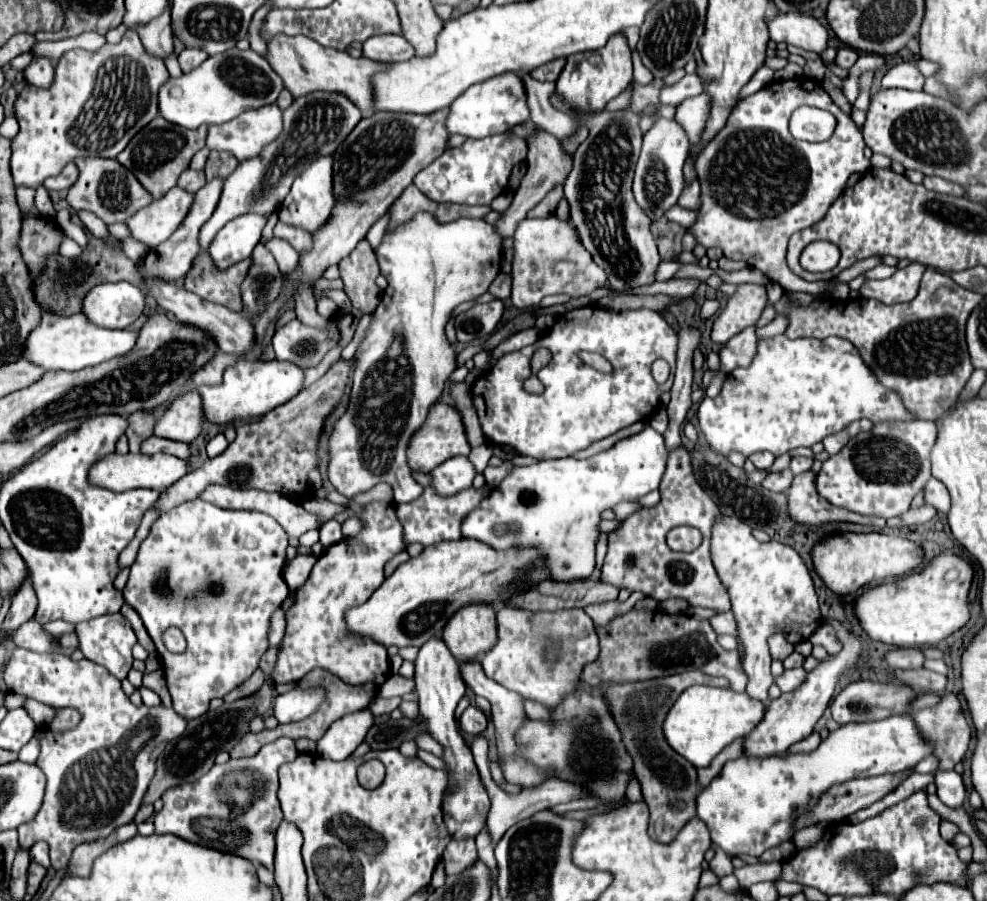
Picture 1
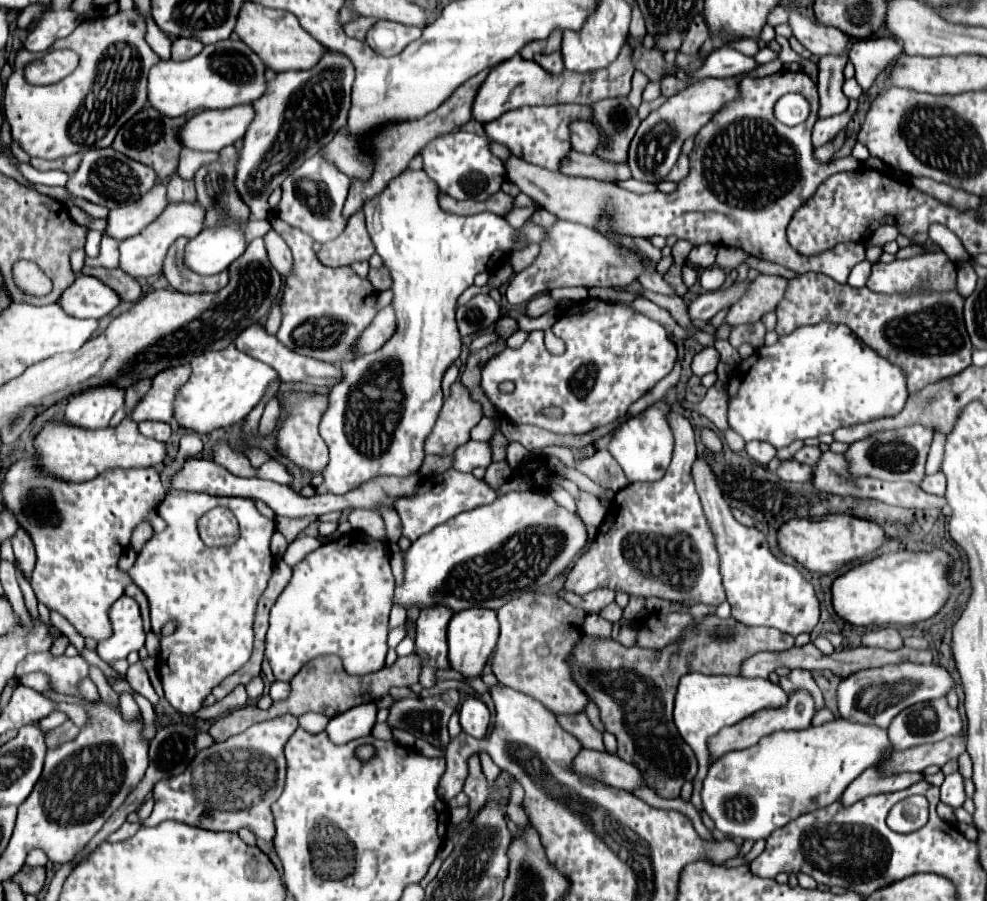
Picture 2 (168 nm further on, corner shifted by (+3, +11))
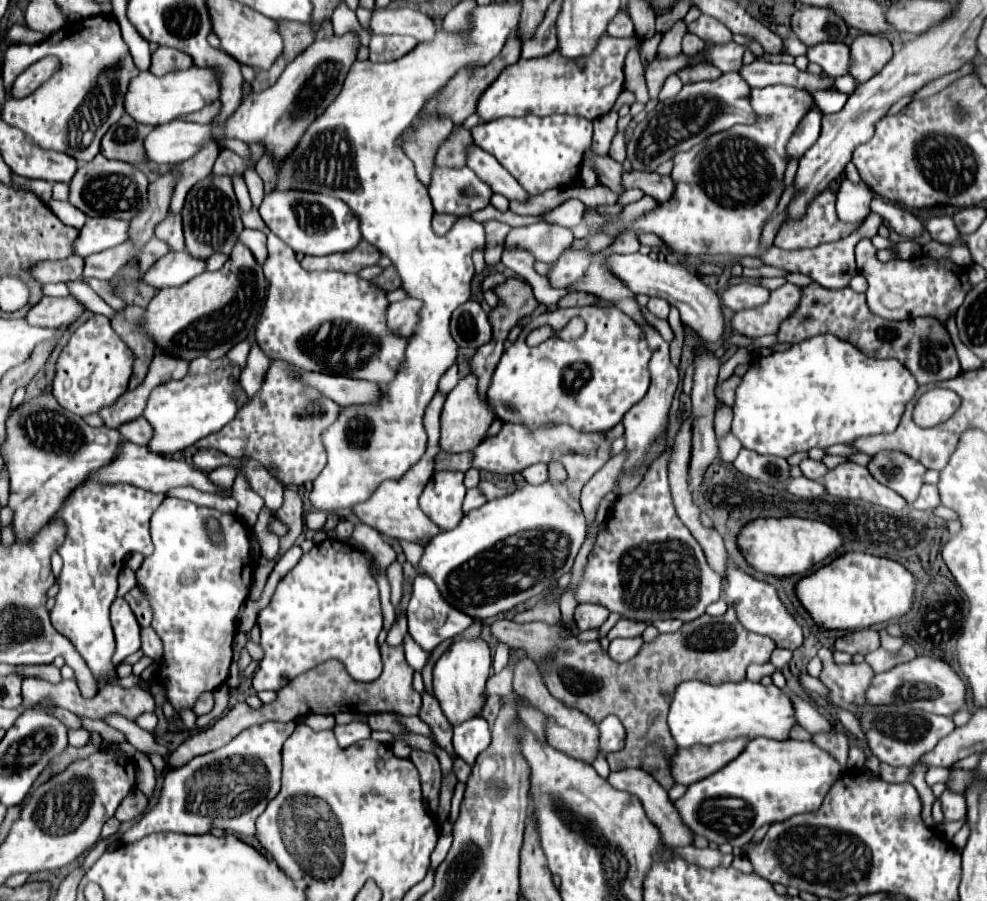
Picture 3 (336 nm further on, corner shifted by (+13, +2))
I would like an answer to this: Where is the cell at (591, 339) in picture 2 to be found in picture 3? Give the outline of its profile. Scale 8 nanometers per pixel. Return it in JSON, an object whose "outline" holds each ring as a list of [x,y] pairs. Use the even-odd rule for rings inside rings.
{"outline":[[[577,307],[559,309],[555,313],[545,311],[541,315],[533,315],[523,325],[513,347],[503,353],[487,391],[487,403],[505,423],[521,423],[527,427],[571,425],[585,433],[609,431],[645,397],[651,383],[649,359],[651,351],[643,329],[617,307]],[[575,315],[579,315],[587,325],[579,339],[563,341],[559,335],[553,335],[537,347],[527,347],[525,337],[533,329],[549,325],[559,333]],[[505,403],[511,403],[515,413],[507,411]]]}

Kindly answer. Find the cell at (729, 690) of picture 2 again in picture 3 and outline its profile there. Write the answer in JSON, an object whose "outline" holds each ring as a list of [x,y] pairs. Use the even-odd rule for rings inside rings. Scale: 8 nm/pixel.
{"outline":[[[683,681],[677,685],[671,707],[669,707],[669,729],[677,747],[685,749],[691,745],[713,745],[739,735],[747,737],[769,737],[783,741],[789,729],[795,725],[793,705],[785,691],[775,685],[763,687],[761,683],[719,683],[711,685],[705,681]]]}

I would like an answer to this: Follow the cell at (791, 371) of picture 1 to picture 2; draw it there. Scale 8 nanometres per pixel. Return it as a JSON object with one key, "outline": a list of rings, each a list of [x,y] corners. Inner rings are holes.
{"outline":[[[843,324],[803,326],[787,336],[781,336],[777,344],[755,350],[755,354],[743,360],[739,370],[733,374],[727,394],[729,426],[741,434],[745,442],[761,440],[773,444],[775,448],[789,446],[795,440],[833,434],[843,426],[895,416],[903,410],[909,396],[905,372],[869,346],[863,346],[861,340],[855,338],[855,334]]]}

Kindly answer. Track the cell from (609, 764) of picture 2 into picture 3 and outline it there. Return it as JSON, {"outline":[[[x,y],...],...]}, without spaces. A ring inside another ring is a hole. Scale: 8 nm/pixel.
{"outline":[[[641,769],[615,771],[609,773],[607,783],[617,791],[637,795],[647,817],[661,829],[661,837],[667,845],[671,843],[675,847],[691,845],[691,831],[681,821],[675,805],[667,797],[667,791],[661,789],[661,785],[657,785],[655,779],[649,777],[645,771]]]}

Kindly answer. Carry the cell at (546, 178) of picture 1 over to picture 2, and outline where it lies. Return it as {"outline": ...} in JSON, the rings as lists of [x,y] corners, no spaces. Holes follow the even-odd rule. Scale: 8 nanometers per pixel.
{"outline":[[[577,150],[569,152],[569,156],[561,162],[559,170],[567,176],[587,176],[587,178],[605,180],[605,182],[631,178],[631,170],[627,162],[605,162],[599,156],[579,154]]]}

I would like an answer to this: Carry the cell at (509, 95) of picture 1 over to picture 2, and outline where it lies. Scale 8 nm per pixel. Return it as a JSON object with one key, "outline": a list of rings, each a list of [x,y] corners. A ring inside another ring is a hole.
{"outline":[[[629,42],[623,44],[615,62],[611,62],[603,70],[593,72],[573,72],[563,70],[561,74],[553,76],[551,72],[543,70],[533,60],[523,60],[519,54],[509,58],[507,62],[495,66],[487,80],[481,84],[475,104],[473,104],[473,118],[481,124],[499,118],[507,110],[515,110],[521,106],[549,106],[549,104],[595,104],[605,98],[621,98],[627,96],[631,90],[631,76],[633,76],[633,48]]]}

